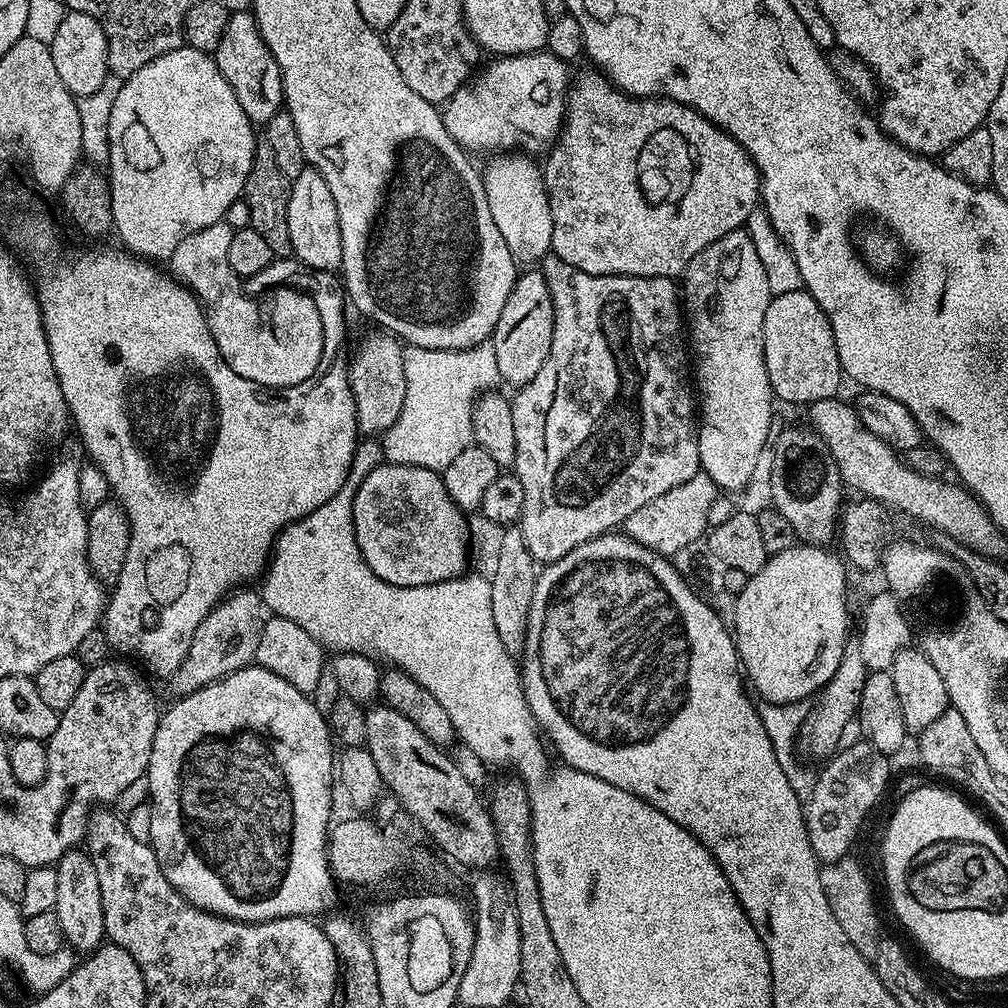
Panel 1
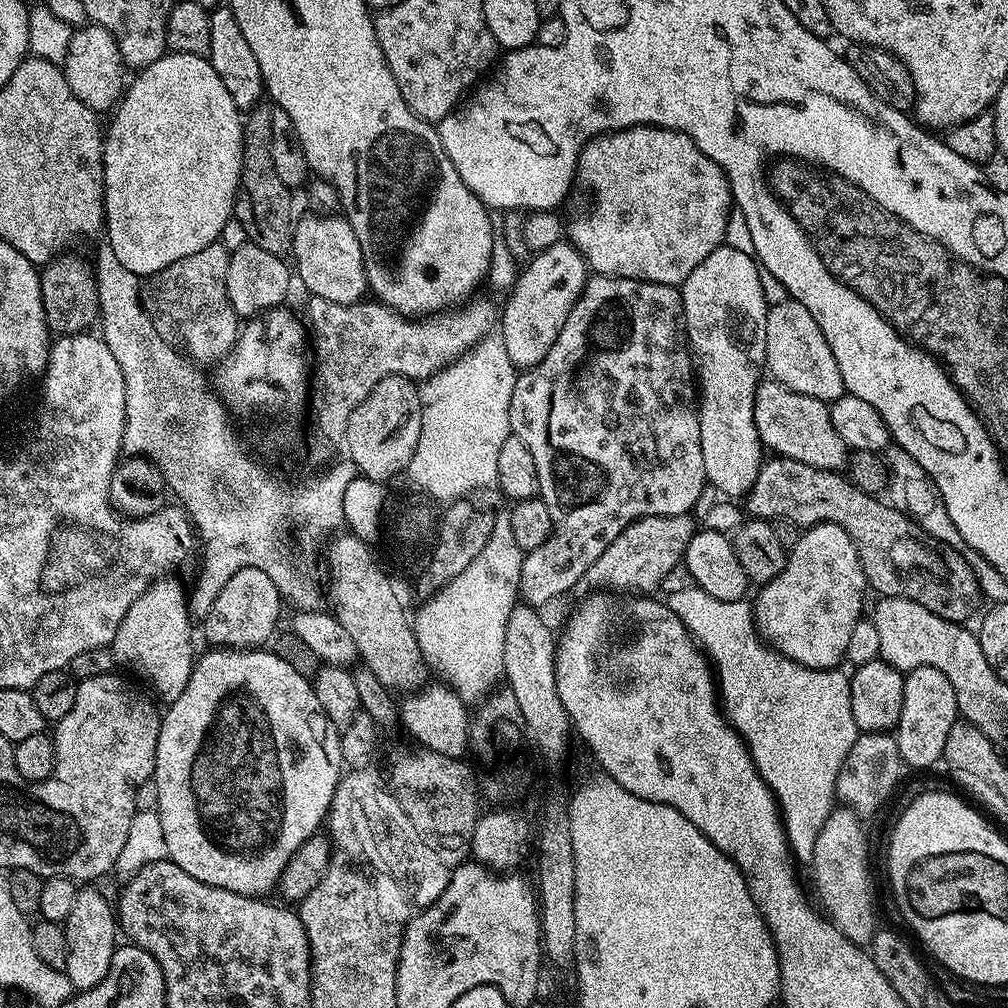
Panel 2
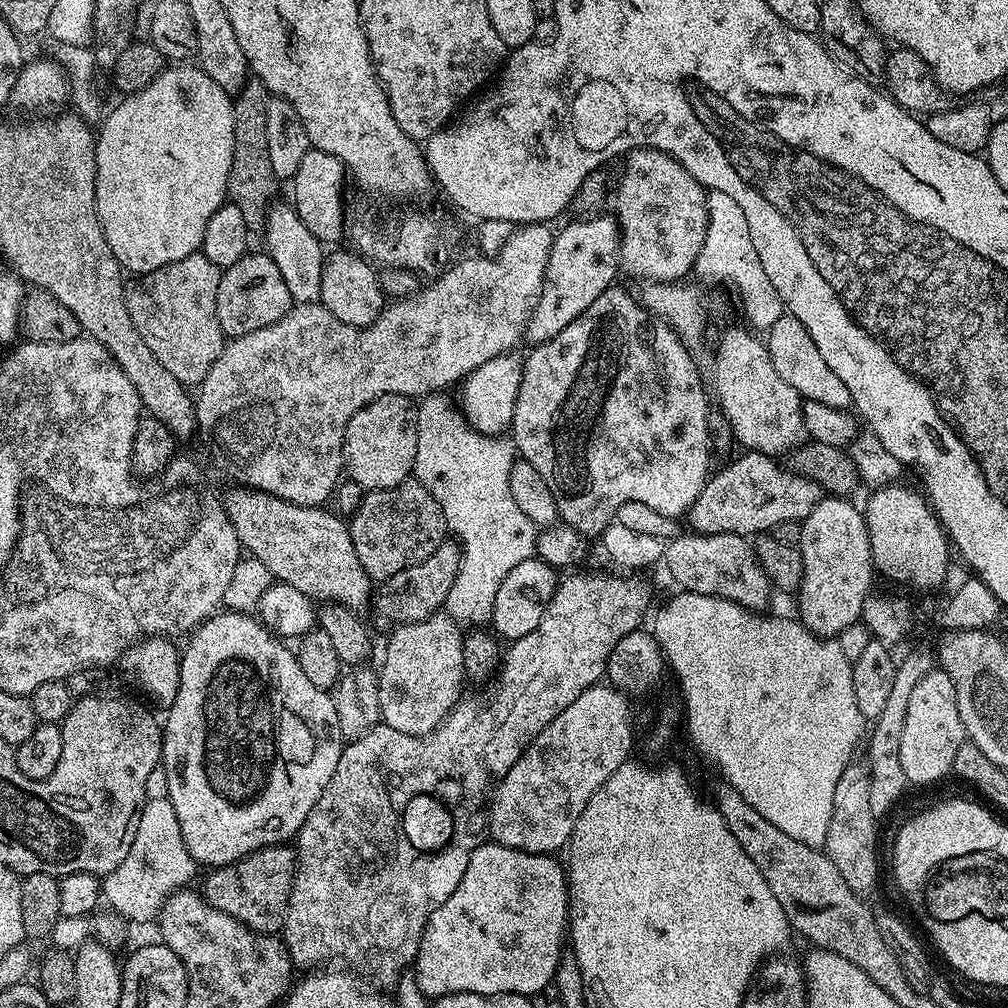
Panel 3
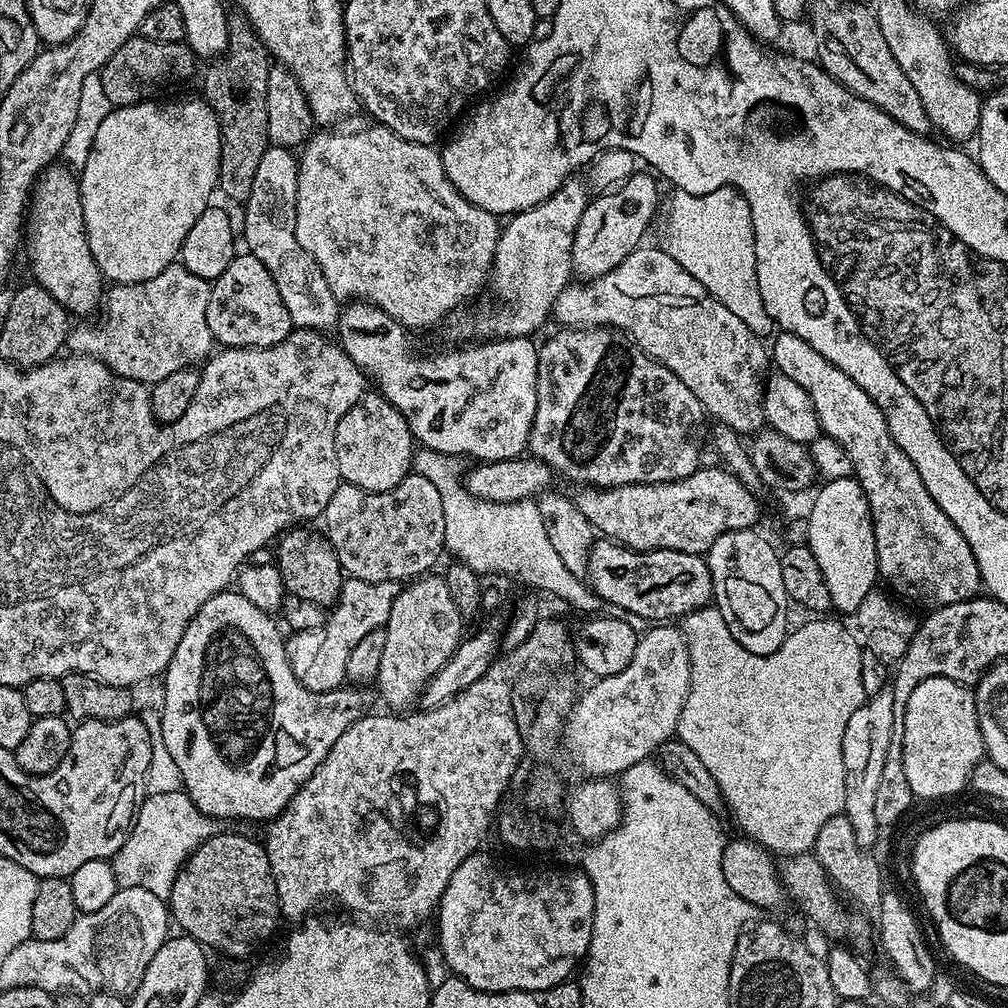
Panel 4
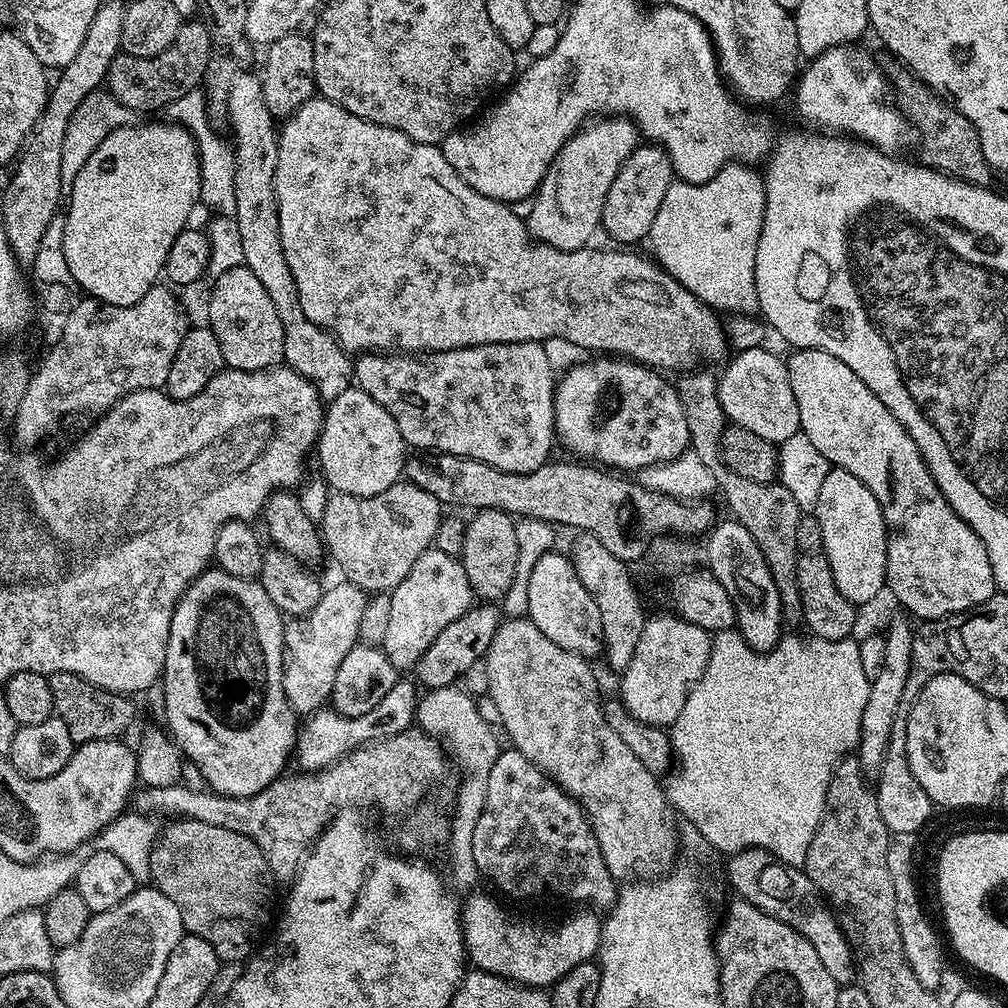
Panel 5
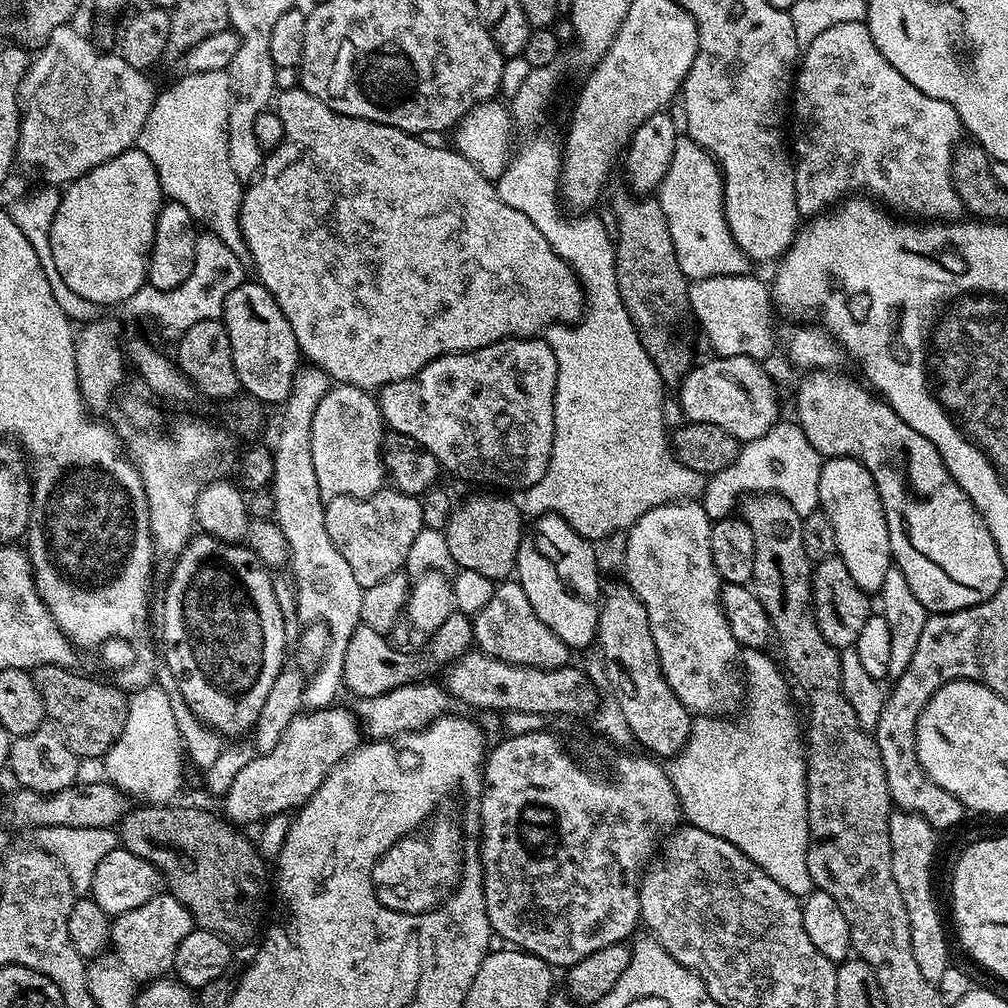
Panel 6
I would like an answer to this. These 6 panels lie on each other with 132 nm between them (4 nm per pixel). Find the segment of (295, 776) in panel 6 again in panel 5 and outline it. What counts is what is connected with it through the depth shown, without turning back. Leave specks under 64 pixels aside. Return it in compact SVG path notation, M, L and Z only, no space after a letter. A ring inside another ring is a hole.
M404 678L397 679L396 685L374 706L374 710L366 710L366 714L343 716L335 710L321 710L311 713L308 720L299 725L294 749L294 760L301 764L305 773L319 772L321 768L329 768L335 760L340 760L348 752L370 744L373 740L385 740L399 732L407 732L413 725L418 699L417 685Z

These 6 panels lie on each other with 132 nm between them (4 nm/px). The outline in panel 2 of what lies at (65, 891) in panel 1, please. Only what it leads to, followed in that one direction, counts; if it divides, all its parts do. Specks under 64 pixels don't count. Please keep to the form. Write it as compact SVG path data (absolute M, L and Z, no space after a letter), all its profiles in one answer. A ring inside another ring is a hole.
M84 886L79 889L74 898L74 906L70 909L70 914L62 921L64 933L66 934L66 966L63 968L65 976L70 978L73 989L83 990L98 986L102 978L106 978L106 970L110 970L110 958L116 953L118 947L118 916L113 905L108 904L108 900L96 889L96 886Z

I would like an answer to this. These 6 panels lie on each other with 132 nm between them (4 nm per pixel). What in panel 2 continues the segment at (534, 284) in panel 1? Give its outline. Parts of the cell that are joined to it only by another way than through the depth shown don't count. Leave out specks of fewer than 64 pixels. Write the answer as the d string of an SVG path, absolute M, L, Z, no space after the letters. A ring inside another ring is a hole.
M571 242L537 252L524 265L498 316L498 331L506 342L510 360L520 370L530 369L546 358L558 334L562 334L562 326L566 326L566 318L570 318L570 310L574 310L590 275L584 255Z

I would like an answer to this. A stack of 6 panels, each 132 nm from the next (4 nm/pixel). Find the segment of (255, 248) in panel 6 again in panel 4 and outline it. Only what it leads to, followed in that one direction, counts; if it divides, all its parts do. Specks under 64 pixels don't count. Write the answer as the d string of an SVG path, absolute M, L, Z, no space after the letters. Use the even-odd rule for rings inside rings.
M368 122L365 128L340 128L344 126L336 126L331 130L316 130L308 137L308 143L303 145L302 151L298 156L298 184L296 194L296 237L298 238L298 246L302 246L302 250L306 250L306 254L310 254L314 258L314 262L322 270L322 274L326 278L326 286L330 286L330 290L334 294L334 298L341 302L356 302L364 301L373 304L375 308L381 308L386 314L390 314L390 318L394 318L406 330L413 330L412 328L432 328L435 324L440 324L448 315L451 314L455 308L463 306L467 300L472 300L480 292L480 287L485 287L486 281L489 279L492 271L492 259L496 253L498 246L498 238L500 237L500 230L502 227L501 221L493 216L491 212L482 210L478 206L474 206L462 193L453 186L450 178L444 169L444 163L440 157L440 152L431 144L419 144L418 142L410 142L403 140L398 134L394 134L386 125L375 122ZM638 247L622 258L614 270L595 276L593 280L569 283L562 294L558 294L552 316L560 323L557 325L564 328L619 328L647 356L678 374L713 421L730 426L741 434L755 434L765 427L764 391L766 373L770 368L770 352L765 341L754 335L742 318L737 318L718 302L718 298L710 295L698 278L686 274L686 270L682 270L682 266L678 266L663 248Z

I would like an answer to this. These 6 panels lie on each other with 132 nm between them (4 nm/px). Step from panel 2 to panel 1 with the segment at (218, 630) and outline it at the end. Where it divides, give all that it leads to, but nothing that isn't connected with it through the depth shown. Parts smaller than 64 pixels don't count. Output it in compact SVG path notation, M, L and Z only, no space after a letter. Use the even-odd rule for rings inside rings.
M236 590L225 596L198 626L182 666L170 680L170 684L177 688L177 693L196 692L207 684L229 676L231 672L249 667L255 661L262 638L266 609L259 591L244 591L248 590Z

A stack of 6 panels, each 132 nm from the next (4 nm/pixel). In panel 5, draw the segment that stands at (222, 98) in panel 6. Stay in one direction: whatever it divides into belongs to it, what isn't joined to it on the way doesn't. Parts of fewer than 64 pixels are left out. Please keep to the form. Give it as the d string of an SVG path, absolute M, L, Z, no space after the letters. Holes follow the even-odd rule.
M197 90L178 98L166 109L167 119L180 124L191 132L196 139L196 149L200 155L200 200L218 216L236 215L234 202L234 170L236 169L236 153L227 139L219 140L212 131L214 125L208 118L208 106L203 91Z

